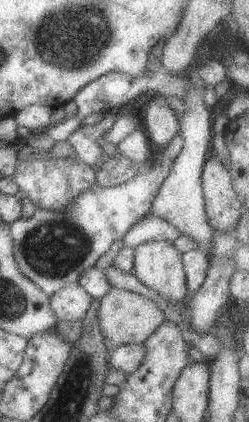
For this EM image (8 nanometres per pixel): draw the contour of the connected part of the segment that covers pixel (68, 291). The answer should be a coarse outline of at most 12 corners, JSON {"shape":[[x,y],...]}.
{"shape":[[78,282],[50,297],[59,321],[84,320],[93,296]]}

